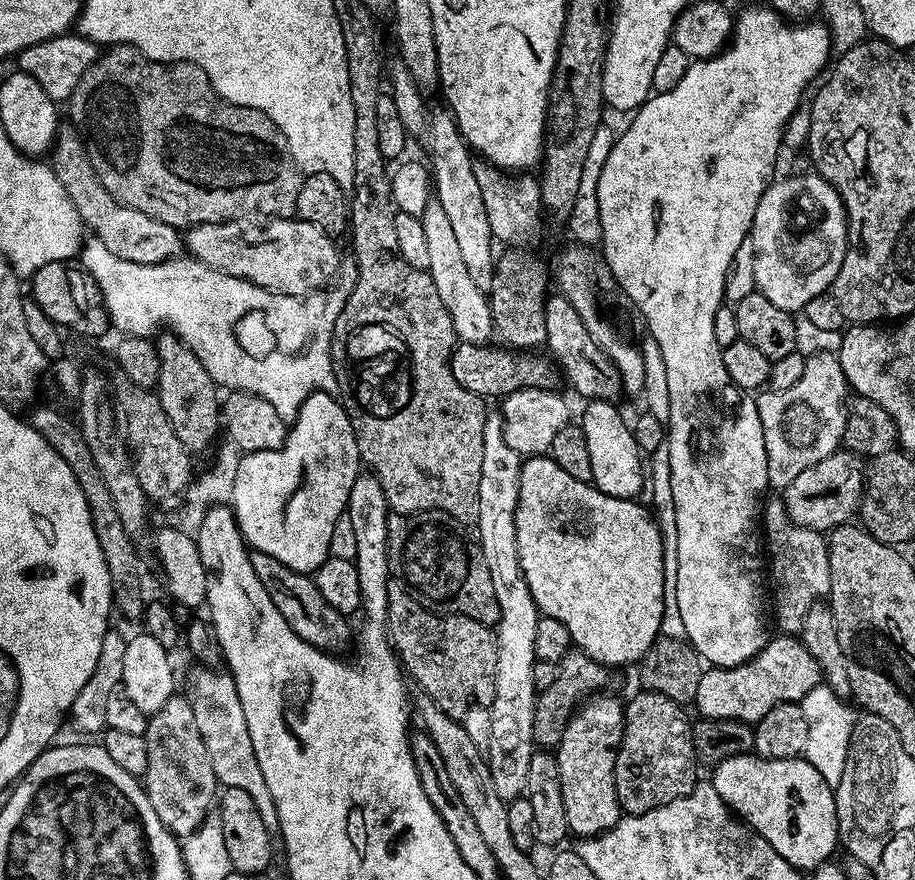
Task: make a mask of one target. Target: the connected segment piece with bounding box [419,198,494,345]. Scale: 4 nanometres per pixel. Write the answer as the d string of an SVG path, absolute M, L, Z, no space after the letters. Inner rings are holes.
M432 198L419 218L426 232L427 250L430 253L430 266L427 271L432 275L434 286L438 286L438 295L446 305L446 310L450 310L457 337L465 344L487 345L494 336L488 297L485 289L478 287L474 278L470 278L470 270L466 270L466 262L462 259L458 241L454 239L454 230L450 226L450 217L446 210L442 210L439 201Z

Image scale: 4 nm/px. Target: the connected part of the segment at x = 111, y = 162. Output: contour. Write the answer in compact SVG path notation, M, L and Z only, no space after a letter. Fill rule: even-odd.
M113 44L107 50L101 51L94 66L90 66L90 70L86 70L82 82L78 82L78 86L74 90L70 107L72 107L73 120L71 123L84 137L88 157L102 186L106 186L106 190L110 190L114 199L122 202L127 208L142 210L142 214L150 214L155 220L166 222L178 230L187 230L193 224L223 224L226 220L260 218L256 216L288 218L295 213L302 173L288 152L288 143L283 130L266 113L223 100L214 90L210 78L198 66L183 62L161 64L159 60L146 58L146 54L138 51L133 44Z

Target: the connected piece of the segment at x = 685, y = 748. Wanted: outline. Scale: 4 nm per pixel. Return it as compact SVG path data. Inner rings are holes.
M637 691L632 701L624 704L624 733L620 749L616 752L614 766L614 790L618 794L621 813L637 816L643 812L654 810L658 806L666 806L696 789L698 777L696 768L696 748L692 745L692 724L683 707L675 704L657 692Z

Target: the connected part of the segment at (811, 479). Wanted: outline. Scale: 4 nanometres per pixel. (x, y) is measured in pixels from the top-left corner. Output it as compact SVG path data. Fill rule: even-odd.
M837 450L831 452L822 462L806 466L790 486L783 489L782 499L790 518L798 526L827 534L840 524L847 524L857 515L864 495L864 473L866 464L855 452Z

